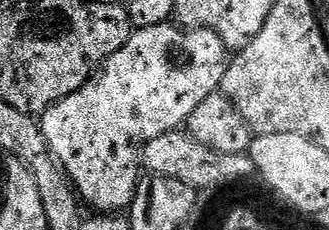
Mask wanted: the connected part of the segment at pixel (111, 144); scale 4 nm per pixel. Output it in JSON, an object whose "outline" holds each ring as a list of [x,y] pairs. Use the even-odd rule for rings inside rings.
{"outline":[[[173,22],[161,23],[160,25],[152,25],[151,27],[137,28],[131,34],[130,40],[116,53],[112,53],[112,57],[108,57],[106,62],[90,76],[90,80],[82,86],[76,93],[72,93],[68,97],[64,97],[58,103],[52,104],[48,110],[43,111],[40,116],[40,126],[42,135],[46,138],[47,147],[58,147],[58,151],[62,151],[62,155],[57,162],[64,168],[65,174],[68,176],[73,190],[91,208],[100,213],[122,213],[129,208],[134,201],[134,194],[138,192],[140,180],[138,180],[138,167],[140,171],[140,152],[145,148],[150,140],[160,137],[169,131],[179,130],[189,120],[192,112],[196,109],[196,105],[200,105],[200,101],[204,101],[209,95],[215,94],[221,88],[222,78],[226,72],[226,62],[228,59],[228,50],[222,43],[221,37],[216,32],[210,30],[183,30],[183,35],[178,39],[179,28]],[[66,139],[78,139],[78,143],[82,143],[82,151],[74,151],[74,147],[70,147],[70,143],[66,143]]]}

